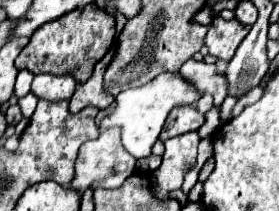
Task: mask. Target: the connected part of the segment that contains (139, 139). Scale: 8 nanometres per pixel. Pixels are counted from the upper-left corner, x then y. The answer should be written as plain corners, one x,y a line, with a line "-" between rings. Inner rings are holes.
162,73
142,87
134,87
118,93
116,107
102,119
100,129
106,131
110,127
120,127
124,149
136,159
142,159
152,153
152,145
158,141
158,135
162,131
162,125
170,109
176,105
188,105
196,101
198,101
198,91
188,81
184,81
180,73

